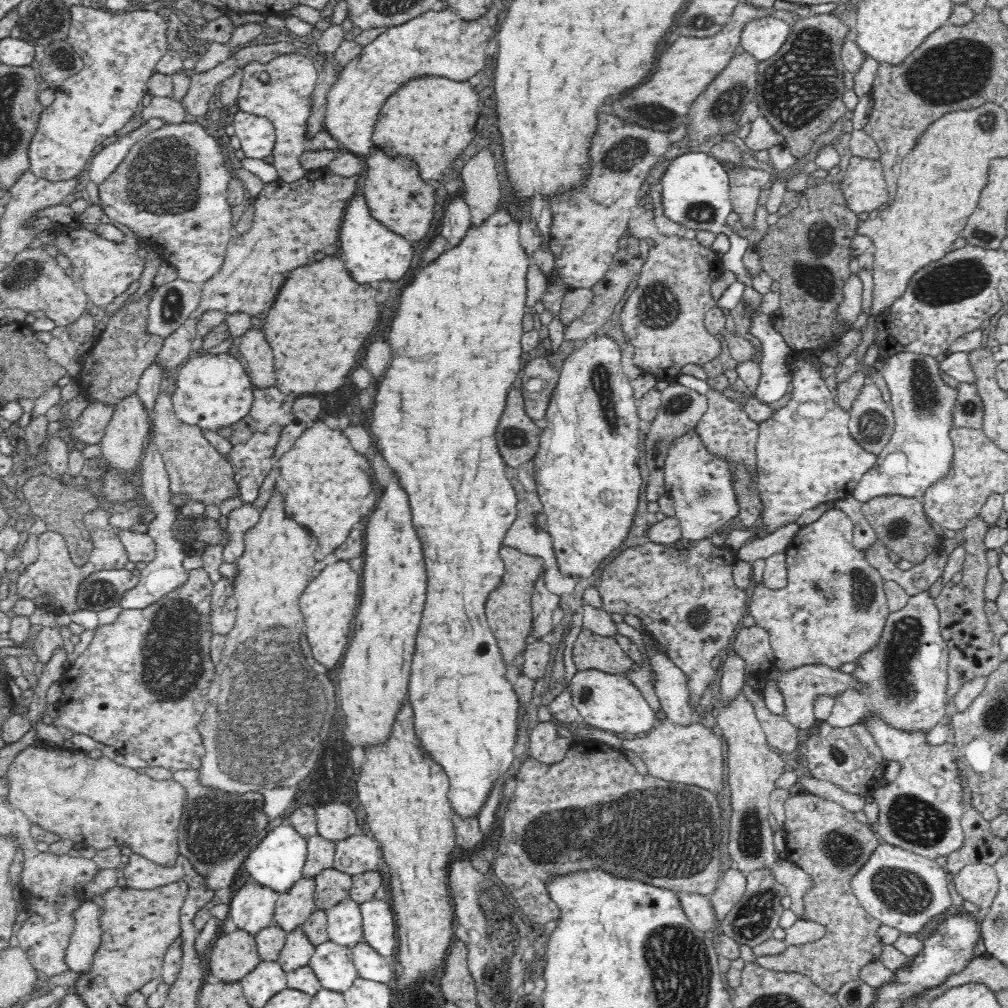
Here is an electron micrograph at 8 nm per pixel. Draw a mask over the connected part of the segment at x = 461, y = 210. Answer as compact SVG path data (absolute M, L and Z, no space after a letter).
M462 196L452 198L448 208L446 208L446 218L442 220L440 234L450 248L456 248L464 236L468 234L468 228L471 226L470 210L464 202Z

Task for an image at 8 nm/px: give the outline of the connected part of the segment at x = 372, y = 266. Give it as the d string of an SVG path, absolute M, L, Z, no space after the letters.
M358 192L356 200L350 202L348 216L344 218L340 230L340 258L346 264L352 280L356 284L372 284L372 282L400 282L412 268L414 260L414 247L410 242L393 232L383 224L373 220L365 203L365 198Z

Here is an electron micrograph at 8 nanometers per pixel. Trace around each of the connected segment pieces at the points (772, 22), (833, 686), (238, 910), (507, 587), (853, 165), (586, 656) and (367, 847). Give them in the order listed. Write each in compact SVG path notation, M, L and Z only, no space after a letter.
M758 18L742 32L743 52L751 54L758 63L772 58L788 40L791 26L778 18Z
M774 664L769 671L762 674L762 677L765 681L770 680L776 684L778 692L784 698L784 712L781 715L798 730L809 730L815 724L815 705L821 697L836 700L846 692L864 690L864 681L860 681L852 673L842 672L825 664L800 665L791 669L780 669Z
M246 882L233 895L228 915L240 930L256 936L274 923L273 914L279 896L255 882Z
M503 545L500 555L505 563L504 586L500 586L500 592L492 592L492 600L488 600L488 622L490 628L498 640L498 646L502 650L501 655L506 665L512 664L516 656L520 656L527 648L533 632L533 614L531 600L535 590L535 583L540 574L544 572L544 560L538 556L529 556L519 552L515 548Z
M852 156L850 164L840 182L840 188L847 207L856 215L869 212L873 215L880 205L888 200L888 188L884 179L884 169L880 161L869 160L863 157Z
M583 626L572 648L572 662L578 671L594 669L618 675L634 662L612 636L598 636Z
M360 834L335 844L333 869L353 877L376 871L381 860L380 844L366 834Z

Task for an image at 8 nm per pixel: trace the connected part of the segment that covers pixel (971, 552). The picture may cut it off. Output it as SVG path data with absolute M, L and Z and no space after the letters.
M980 516L968 522L968 526L963 529L968 558L963 565L962 582L950 589L943 589L938 596L934 597L940 611L941 633L950 651L948 692L951 698L955 696L961 684L975 676L992 674L1004 661L999 649L1000 636L992 631L986 614L988 601L984 589L988 582L988 570L991 567L986 558L988 548L984 546L986 532L988 528Z

